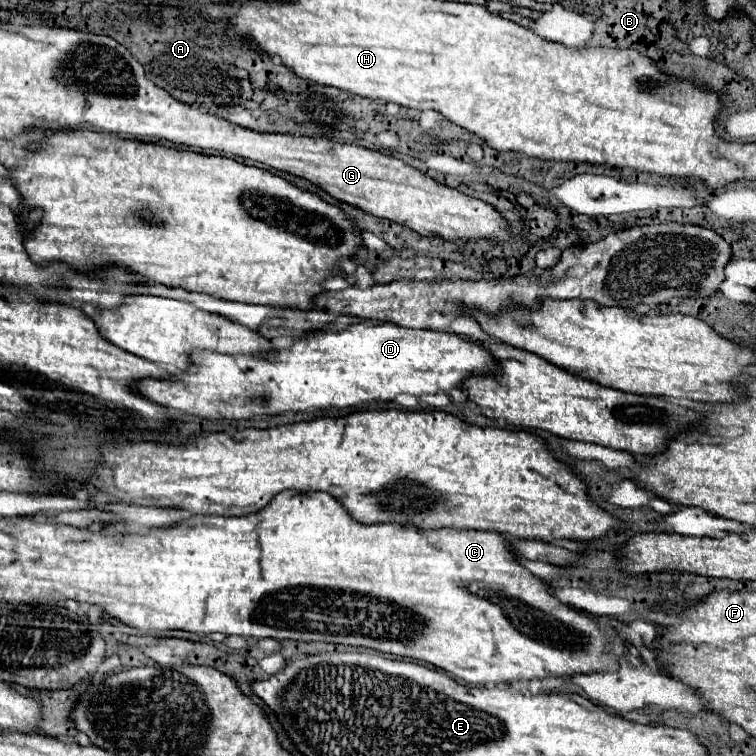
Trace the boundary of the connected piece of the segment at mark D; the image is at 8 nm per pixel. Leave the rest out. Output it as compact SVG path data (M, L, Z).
M364 321L358 325L352 325L348 329L336 331L336 333L318 333L318 335L306 335L304 339L296 339L292 347L288 349L276 349L276 359L256 359L256 355L220 355L216 351L196 351L196 355L192 355L192 367L188 367L188 371L184 371L182 375L172 375L166 379L142 379L140 383L136 383L136 391L138 395L142 395L144 399L152 399L154 403L160 403L166 409L172 411L180 411L180 413L188 413L188 415L196 415L200 419L208 419L208 421L240 421L240 419L254 419L254 417L262 417L262 415L282 415L286 411L310 411L310 409L344 409L344 407L358 407L362 403L372 403L372 401L392 401L396 399L400 393L408 393L414 397L420 395L430 395L430 393L448 393L450 389L456 389L468 375L478 373L478 371L494 371L496 363L492 359L492 355L482 349L476 343L470 343L468 337L456 335L456 333L446 333L446 331L428 331L428 329L404 329L404 327L396 327L390 323L376 323L376 321Z

